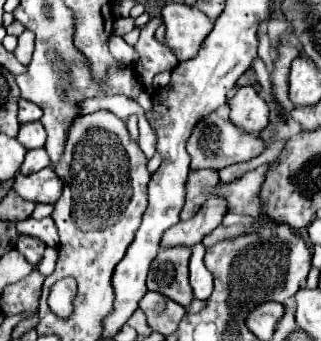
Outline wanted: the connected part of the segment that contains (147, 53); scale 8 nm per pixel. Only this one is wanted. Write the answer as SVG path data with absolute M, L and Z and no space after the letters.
M154 16L150 18L150 22L142 28L140 32L140 40L136 44L136 50L140 54L140 60L134 64L134 70L136 74L140 76L140 80L144 84L150 84L152 78L158 74L158 72L164 72L164 70L172 70L178 60L176 56L170 52L170 48L166 48L166 44L158 42L154 32L158 30L158 26L162 24L160 16Z

